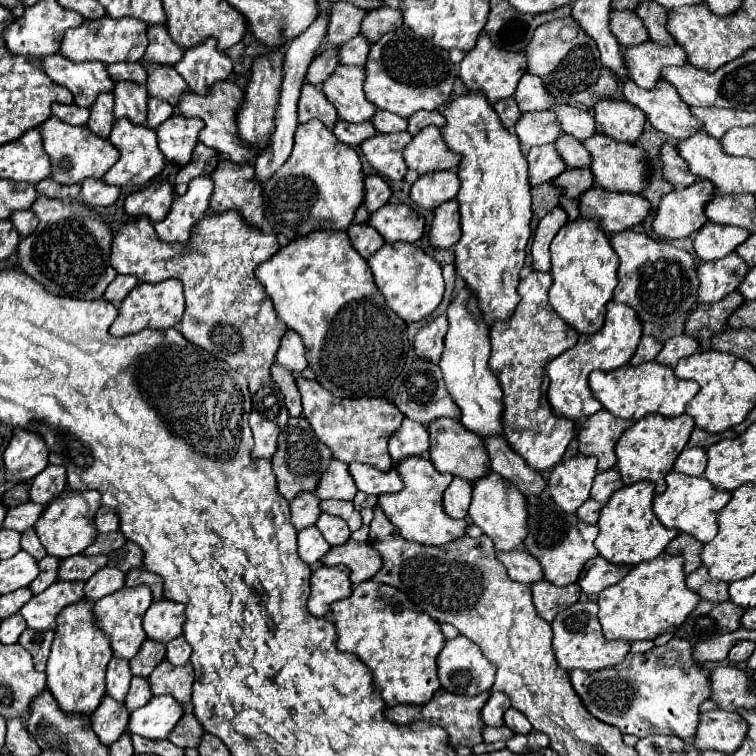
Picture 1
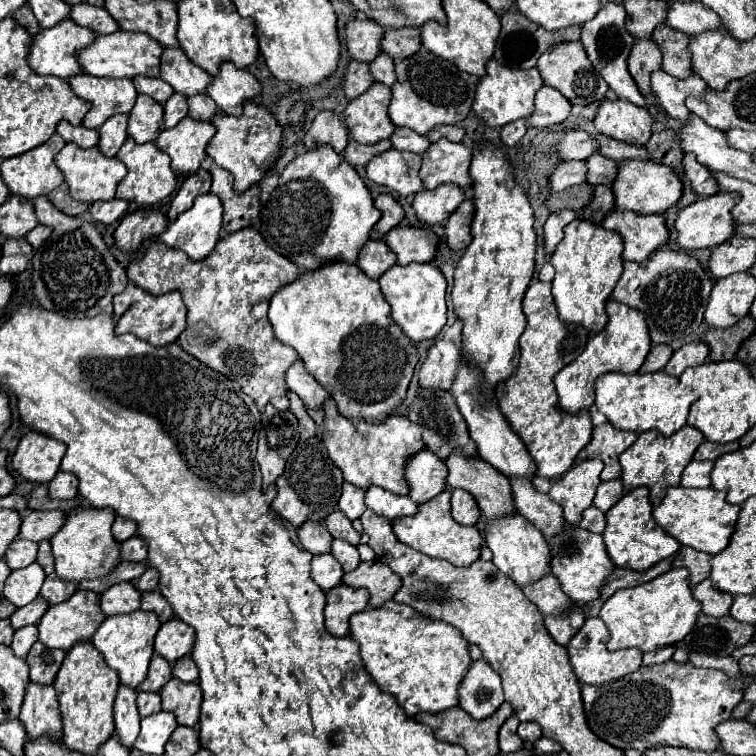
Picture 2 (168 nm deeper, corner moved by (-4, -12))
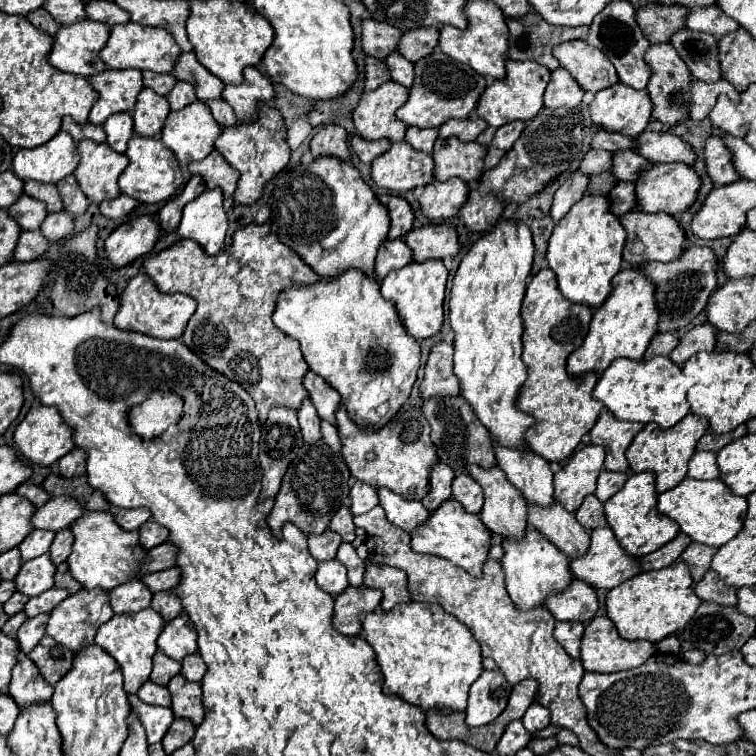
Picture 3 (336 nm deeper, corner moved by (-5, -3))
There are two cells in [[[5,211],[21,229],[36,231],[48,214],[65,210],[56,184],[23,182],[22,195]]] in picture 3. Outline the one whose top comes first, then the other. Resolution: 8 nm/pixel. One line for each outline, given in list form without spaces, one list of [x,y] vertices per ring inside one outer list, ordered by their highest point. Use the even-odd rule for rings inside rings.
[[[23,182],[23,193],[43,201],[48,213],[60,213],[64,210],[62,198],[57,191],[56,184],[43,184],[39,182]]]
[[[22,193],[20,198],[5,211],[21,229],[27,231],[39,230],[40,224],[49,214],[43,201],[34,199],[26,193]]]

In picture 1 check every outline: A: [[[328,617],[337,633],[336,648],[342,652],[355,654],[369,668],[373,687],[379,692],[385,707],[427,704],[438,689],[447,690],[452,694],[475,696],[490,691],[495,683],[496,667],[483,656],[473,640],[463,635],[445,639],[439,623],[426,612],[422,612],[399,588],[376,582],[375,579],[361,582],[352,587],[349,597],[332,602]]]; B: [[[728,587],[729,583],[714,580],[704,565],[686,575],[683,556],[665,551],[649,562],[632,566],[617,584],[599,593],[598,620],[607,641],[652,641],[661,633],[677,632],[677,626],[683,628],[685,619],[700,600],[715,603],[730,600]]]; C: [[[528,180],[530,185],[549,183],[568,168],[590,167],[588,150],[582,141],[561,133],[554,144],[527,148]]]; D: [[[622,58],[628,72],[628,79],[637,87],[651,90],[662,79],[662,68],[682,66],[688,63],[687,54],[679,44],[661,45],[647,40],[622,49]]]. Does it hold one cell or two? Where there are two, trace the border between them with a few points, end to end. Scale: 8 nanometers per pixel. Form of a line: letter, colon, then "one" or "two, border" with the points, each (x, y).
A: two, border (446, 639), (435, 659), (436, 674), (440, 688)
B: two, border (686, 575), (686, 585), (702, 598)
C: two, border (554, 144), (553, 146), (560, 158), (568, 166)
D: one

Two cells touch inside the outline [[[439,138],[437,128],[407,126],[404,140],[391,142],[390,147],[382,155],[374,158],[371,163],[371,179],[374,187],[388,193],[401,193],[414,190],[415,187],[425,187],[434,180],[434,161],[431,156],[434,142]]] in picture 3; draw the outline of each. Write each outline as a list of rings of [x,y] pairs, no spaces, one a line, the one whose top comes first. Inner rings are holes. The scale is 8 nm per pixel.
[[[407,126],[404,140],[414,149],[431,154],[436,138],[439,138],[437,128]]]
[[[405,140],[391,142],[390,147],[371,163],[374,187],[388,193],[401,193],[425,187],[434,180],[431,154],[414,149]]]

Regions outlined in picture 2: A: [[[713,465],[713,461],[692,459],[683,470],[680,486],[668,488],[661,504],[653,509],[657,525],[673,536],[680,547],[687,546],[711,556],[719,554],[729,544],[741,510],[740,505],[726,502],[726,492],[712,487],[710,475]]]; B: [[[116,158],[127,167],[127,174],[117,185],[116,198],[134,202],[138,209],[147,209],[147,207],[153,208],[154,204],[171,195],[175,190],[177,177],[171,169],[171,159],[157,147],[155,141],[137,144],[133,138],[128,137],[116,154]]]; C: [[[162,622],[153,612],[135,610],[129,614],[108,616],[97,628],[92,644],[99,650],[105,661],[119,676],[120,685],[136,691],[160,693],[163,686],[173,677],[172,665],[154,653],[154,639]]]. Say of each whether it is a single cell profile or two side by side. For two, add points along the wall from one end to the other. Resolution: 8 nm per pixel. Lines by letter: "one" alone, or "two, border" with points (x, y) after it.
A: two, border (680, 485), (696, 487), (711, 487)
B: one
C: two, border (154, 653), (149, 660), (145, 679), (137, 688), (138, 690)

